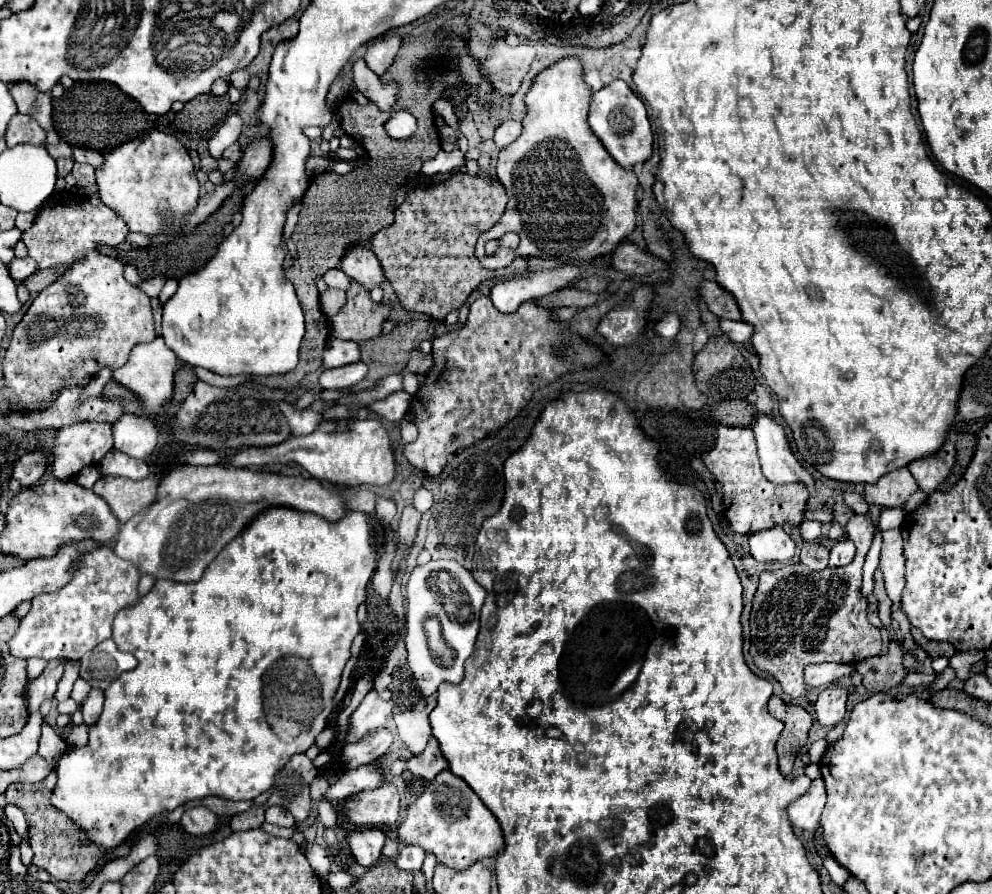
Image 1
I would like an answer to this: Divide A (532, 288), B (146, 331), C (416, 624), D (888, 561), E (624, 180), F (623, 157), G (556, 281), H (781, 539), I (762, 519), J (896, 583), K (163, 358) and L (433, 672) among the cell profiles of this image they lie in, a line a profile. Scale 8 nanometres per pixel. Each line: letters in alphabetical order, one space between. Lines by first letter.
A G
B
C L
D J
E
F
H
I
K

